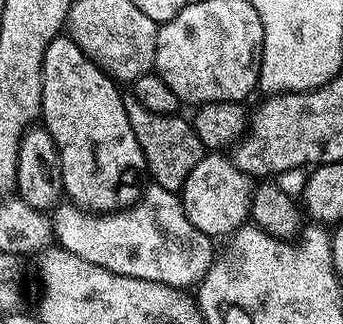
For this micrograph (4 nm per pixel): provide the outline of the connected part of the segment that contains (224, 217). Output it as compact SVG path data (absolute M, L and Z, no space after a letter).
M206 154L190 170L182 189L184 209L194 226L202 234L219 238L229 232L235 233L249 219L252 211L253 177L248 176L236 165L235 159L224 157L224 154Z

